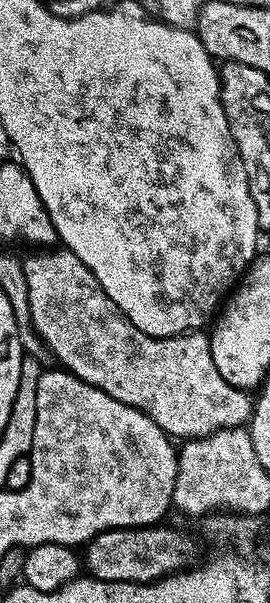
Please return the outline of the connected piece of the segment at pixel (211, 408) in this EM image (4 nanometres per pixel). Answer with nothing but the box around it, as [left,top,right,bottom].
[22,247,252,439]

